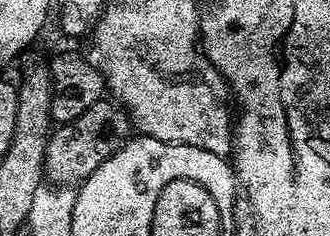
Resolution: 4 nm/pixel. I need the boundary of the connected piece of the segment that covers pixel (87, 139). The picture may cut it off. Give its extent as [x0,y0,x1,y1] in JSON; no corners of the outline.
[44,99,132,187]

